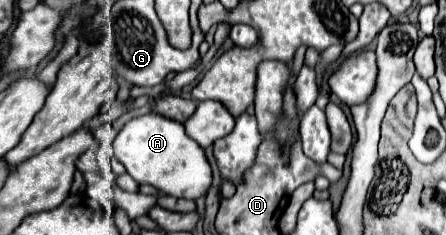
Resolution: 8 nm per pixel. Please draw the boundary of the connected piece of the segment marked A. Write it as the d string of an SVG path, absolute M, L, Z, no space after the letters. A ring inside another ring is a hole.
M151 112L145 116L131 118L129 122L119 120L115 128L101 126L95 136L99 140L101 150L105 150L105 136L115 136L113 152L137 184L153 184L163 194L175 198L189 198L189 200L197 200L205 196L207 190L211 188L213 170L205 156L205 150L197 146L193 140L189 140L189 136L185 136L185 126L181 122ZM121 124L125 126L121 128Z

